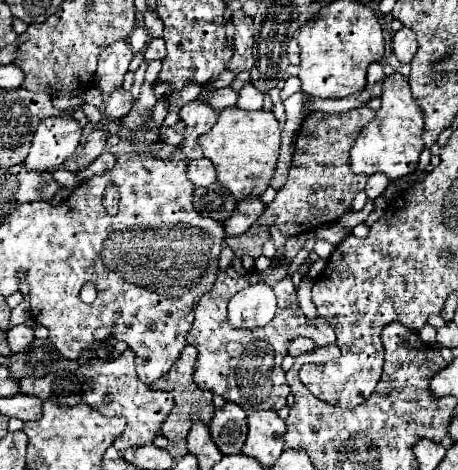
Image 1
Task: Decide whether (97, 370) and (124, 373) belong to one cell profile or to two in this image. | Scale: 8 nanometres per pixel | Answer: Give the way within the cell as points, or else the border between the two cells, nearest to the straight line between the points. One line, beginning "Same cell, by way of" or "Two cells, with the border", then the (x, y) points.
Same cell, by way of (111, 368)

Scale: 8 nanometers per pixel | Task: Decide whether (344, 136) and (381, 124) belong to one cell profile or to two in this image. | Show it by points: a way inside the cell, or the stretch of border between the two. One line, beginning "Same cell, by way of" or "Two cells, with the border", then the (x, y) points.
Two cells, with the border (367, 176), (364, 174), (356, 175), (350, 169), (349, 152), (360, 131), (374, 119), (375, 112)

